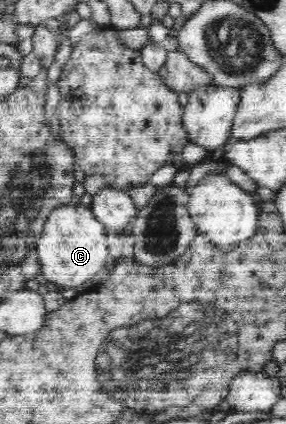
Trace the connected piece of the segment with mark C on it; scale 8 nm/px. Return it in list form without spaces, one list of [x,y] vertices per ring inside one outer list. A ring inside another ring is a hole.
[[[62,206],[52,212],[52,216],[46,220],[42,236],[37,242],[38,258],[42,260],[41,273],[44,274],[47,282],[53,282],[58,288],[74,288],[96,276],[108,260],[108,243],[106,242],[107,230],[105,224],[99,221],[96,216],[92,216],[90,208],[84,206]]]

